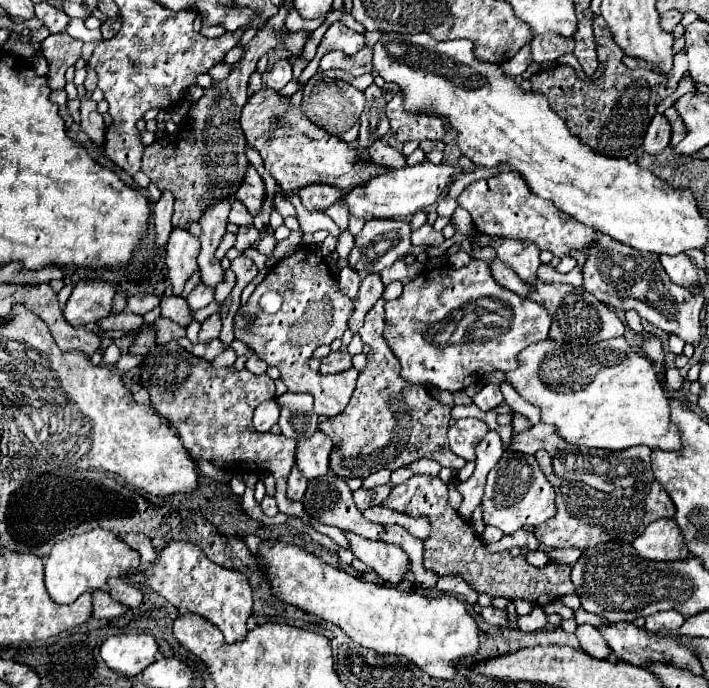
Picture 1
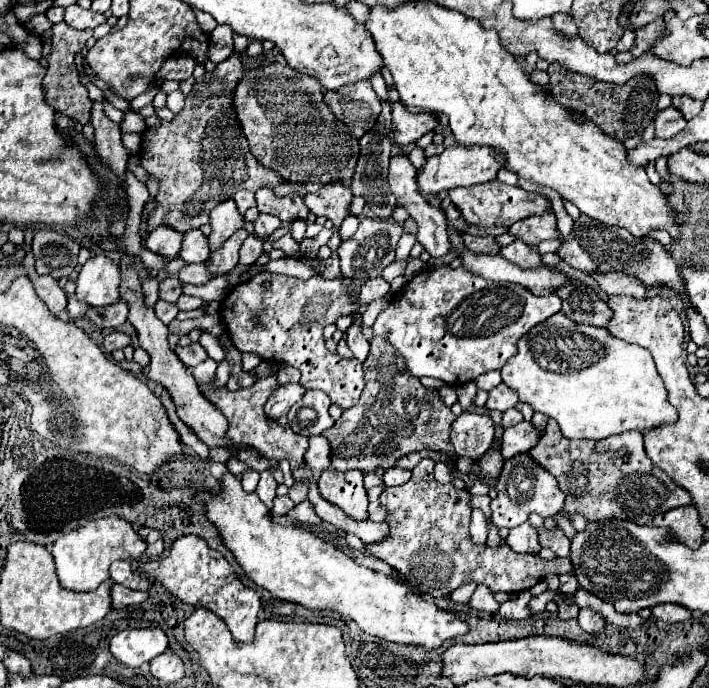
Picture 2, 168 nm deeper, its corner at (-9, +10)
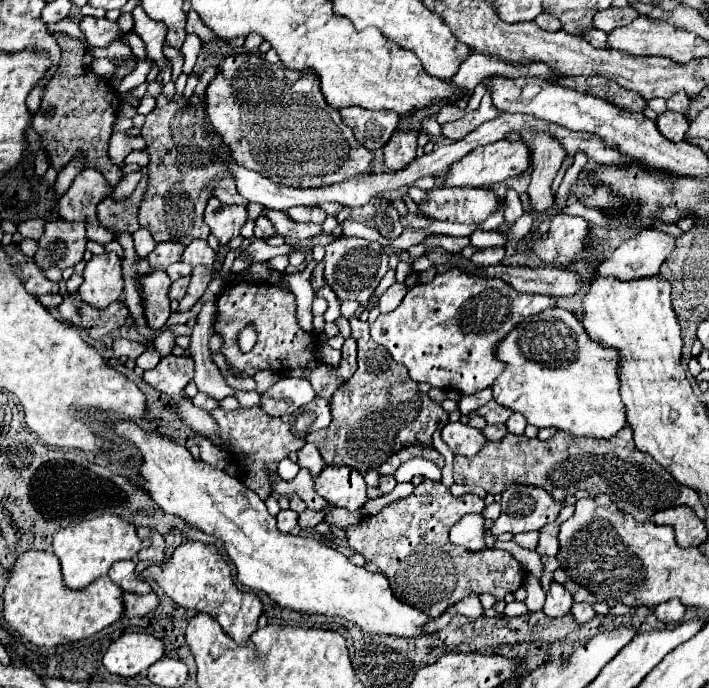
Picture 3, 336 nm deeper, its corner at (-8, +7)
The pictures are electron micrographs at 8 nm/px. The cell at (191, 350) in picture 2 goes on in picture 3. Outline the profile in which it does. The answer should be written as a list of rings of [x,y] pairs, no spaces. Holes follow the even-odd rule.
[[[165,356],[161,362],[143,374],[143,380],[167,396],[179,396],[187,382],[193,378],[191,356]]]

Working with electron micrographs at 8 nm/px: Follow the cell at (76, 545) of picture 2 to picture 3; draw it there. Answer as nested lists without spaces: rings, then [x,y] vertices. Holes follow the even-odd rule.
[[[103,514],[99,518],[63,528],[53,536],[53,552],[57,554],[63,570],[63,582],[71,590],[81,590],[93,580],[107,576],[109,568],[117,560],[135,560],[145,542],[137,536],[137,528],[115,514]]]

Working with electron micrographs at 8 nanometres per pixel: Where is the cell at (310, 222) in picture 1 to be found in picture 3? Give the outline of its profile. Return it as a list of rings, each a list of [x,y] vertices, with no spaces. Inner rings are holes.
[[[205,68],[191,98],[183,94],[177,94],[173,100],[159,96],[155,110],[147,114],[141,128],[141,136],[147,142],[143,150],[149,154],[149,184],[139,208],[139,222],[151,232],[155,242],[175,240],[187,246],[195,238],[205,240],[209,228],[203,224],[203,212],[213,196],[209,184],[233,178],[231,172],[227,172],[227,160],[231,160],[229,146],[213,132],[207,112],[203,112],[207,86],[215,76],[215,68]]]

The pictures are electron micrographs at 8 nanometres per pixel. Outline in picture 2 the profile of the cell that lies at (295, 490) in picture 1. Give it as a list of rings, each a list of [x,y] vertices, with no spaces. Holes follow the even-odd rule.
[[[294,483],[294,485],[290,487],[288,497],[290,497],[294,503],[302,503],[302,501],[306,499],[306,493],[308,493],[308,485],[304,485],[304,483]]]

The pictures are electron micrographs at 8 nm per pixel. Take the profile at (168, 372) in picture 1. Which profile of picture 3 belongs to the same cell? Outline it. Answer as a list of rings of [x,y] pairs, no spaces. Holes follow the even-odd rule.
[[[239,406],[233,412],[225,412],[221,408],[211,412],[219,424],[219,432],[225,440],[231,440],[233,455],[242,453],[245,460],[236,458],[233,460],[236,465],[236,477],[243,482],[253,492],[259,494],[259,498],[267,498],[271,494],[271,486],[269,486],[269,478],[265,474],[265,470],[277,470],[277,464],[287,458],[291,452],[297,452],[299,448],[303,448],[305,440],[299,440],[295,436],[291,436],[289,424],[285,424],[281,418],[271,418],[267,416],[259,406],[251,406],[251,408],[243,408]]]

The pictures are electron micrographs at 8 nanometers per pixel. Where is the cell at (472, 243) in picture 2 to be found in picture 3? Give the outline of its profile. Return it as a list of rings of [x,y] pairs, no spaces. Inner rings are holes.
[[[427,236],[425,244],[439,246],[447,252],[461,252],[465,246],[469,246],[469,238],[455,238],[455,236]]]

